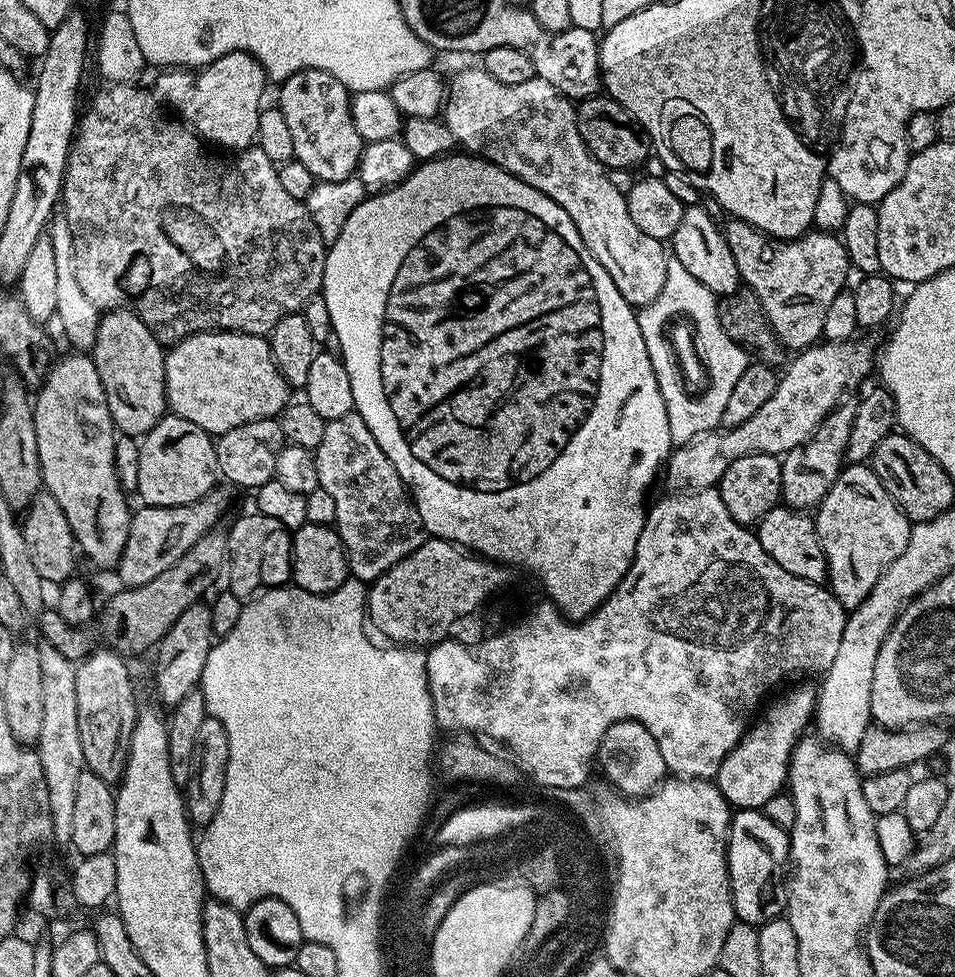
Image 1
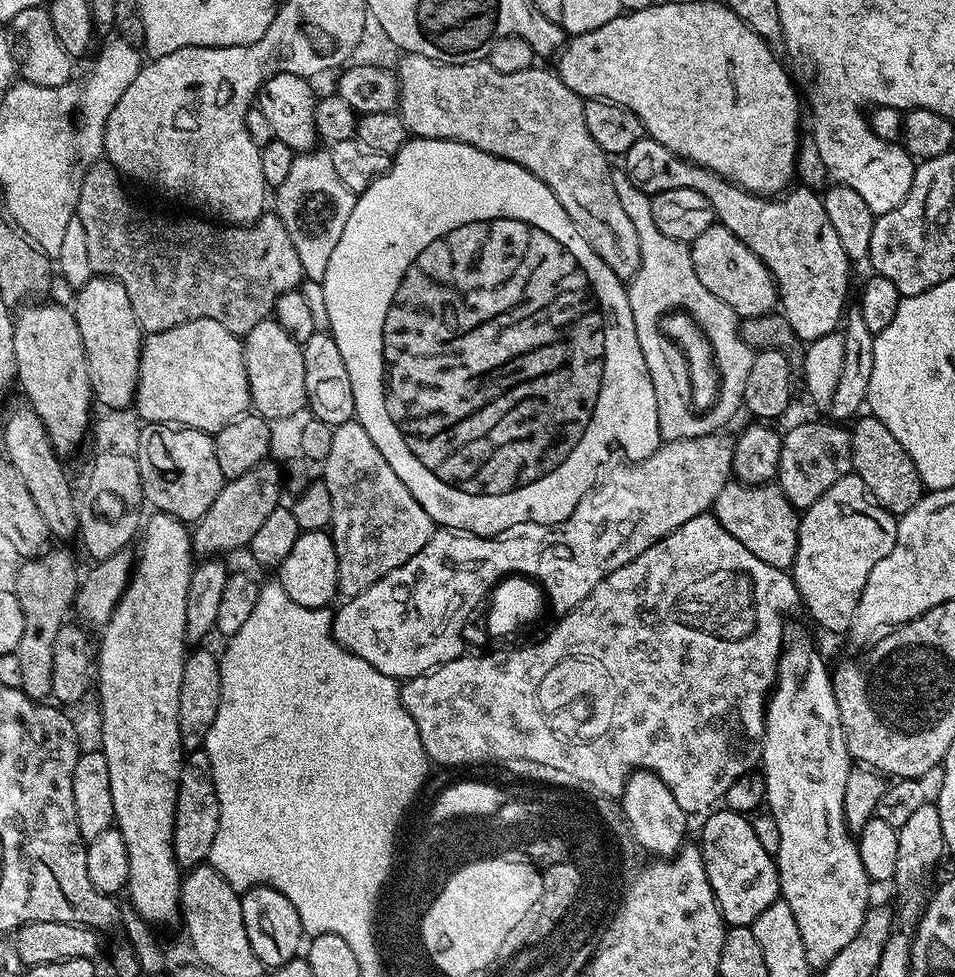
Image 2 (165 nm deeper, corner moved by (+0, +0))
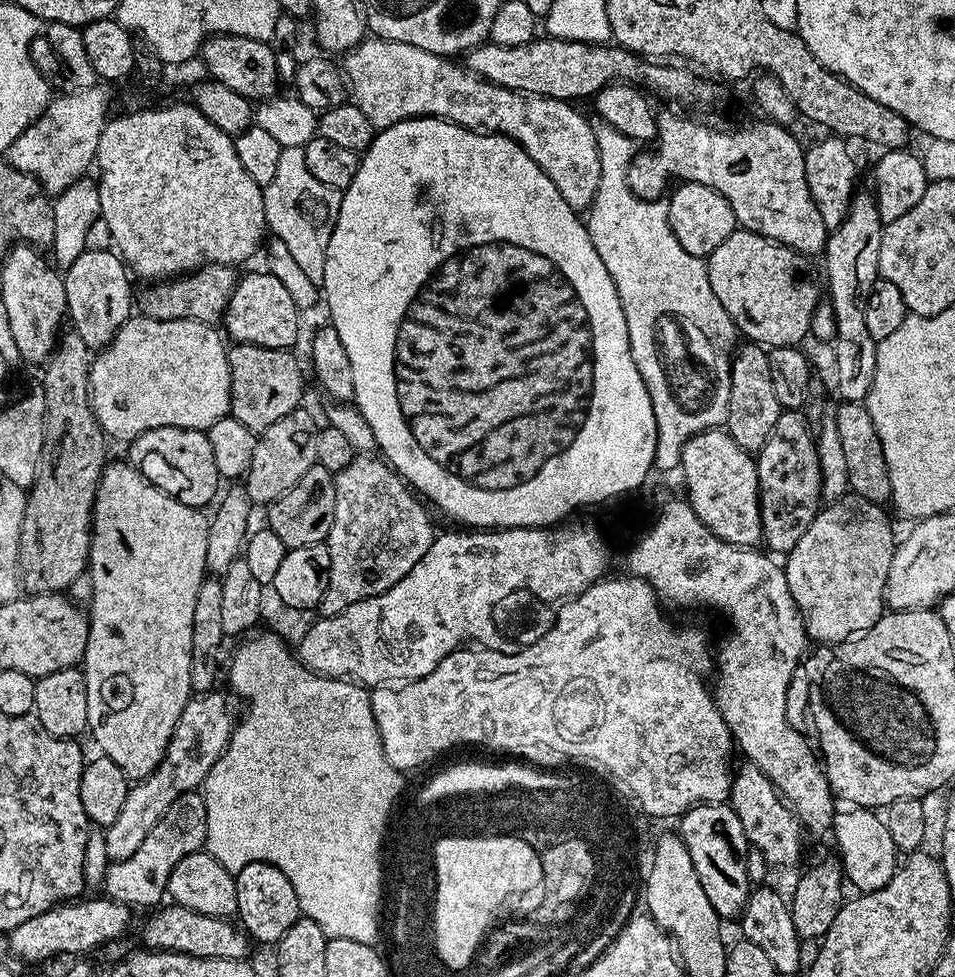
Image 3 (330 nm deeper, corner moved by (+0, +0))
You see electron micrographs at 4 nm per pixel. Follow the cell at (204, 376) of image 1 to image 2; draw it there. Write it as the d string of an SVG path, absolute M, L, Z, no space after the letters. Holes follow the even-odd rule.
M210 318L191 320L170 330L151 333L140 350L140 373L136 383L134 412L148 424L170 424L182 428L197 428L209 434L220 432L230 422L249 411L252 399L246 378L246 362L241 337L236 336L222 322Z

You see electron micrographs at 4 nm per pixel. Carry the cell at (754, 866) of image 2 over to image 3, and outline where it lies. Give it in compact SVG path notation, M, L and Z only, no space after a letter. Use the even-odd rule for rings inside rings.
M727 803L698 804L679 817L678 824L678 835L690 854L690 862L694 862L694 870L698 870L698 882L702 882L706 898L710 898L710 906L714 906L721 921L735 921L743 912L750 891L746 868L750 845L738 814Z

